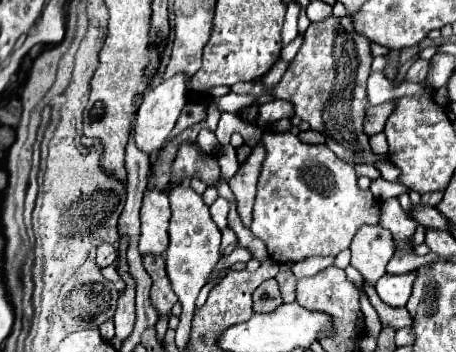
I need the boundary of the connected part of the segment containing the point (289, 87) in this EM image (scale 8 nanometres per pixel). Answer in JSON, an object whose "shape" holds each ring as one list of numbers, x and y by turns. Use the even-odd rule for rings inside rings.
{"shape":[[330,16,322,22,310,24,302,48,290,62,282,80,272,90,266,90,262,80,238,82,230,86,230,90,236,94,252,94,252,96,270,94,276,100,290,102,294,106,294,112,302,120,306,120,314,130,326,136,326,146,334,154,338,154,338,158,350,164,358,162,376,164,378,160,384,160,384,156,378,156,370,150,368,136,362,130,366,110,366,78,370,74,370,64,372,64,370,42,354,34,350,18]]}

